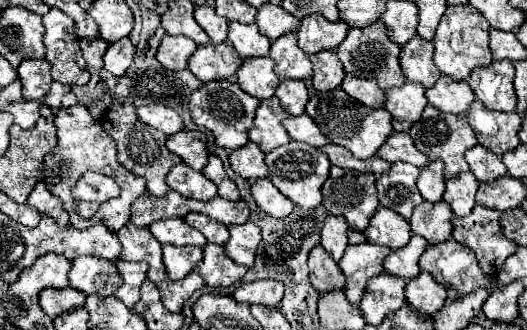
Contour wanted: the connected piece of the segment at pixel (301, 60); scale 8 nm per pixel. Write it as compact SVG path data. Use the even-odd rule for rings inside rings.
M288 32L272 42L270 58L274 60L274 70L280 80L300 78L306 80L312 76L312 62L306 52L300 50L296 42L296 34Z

